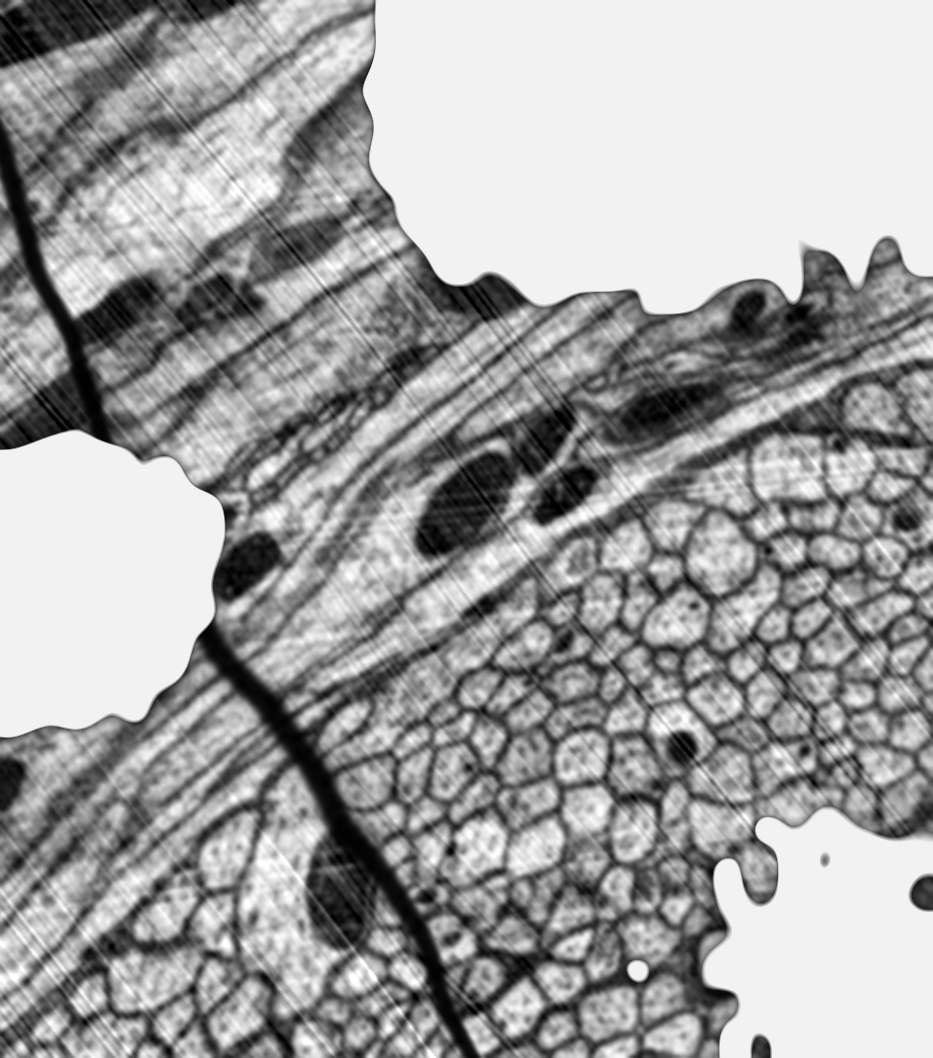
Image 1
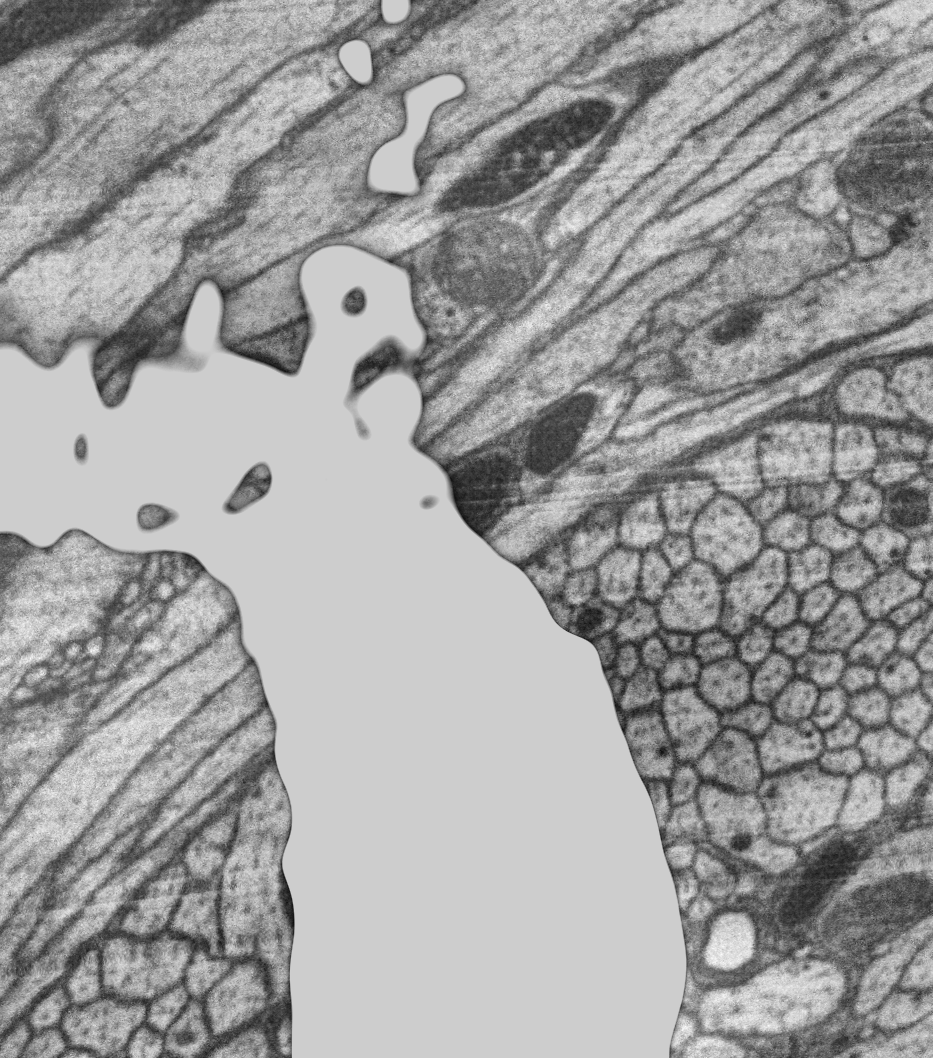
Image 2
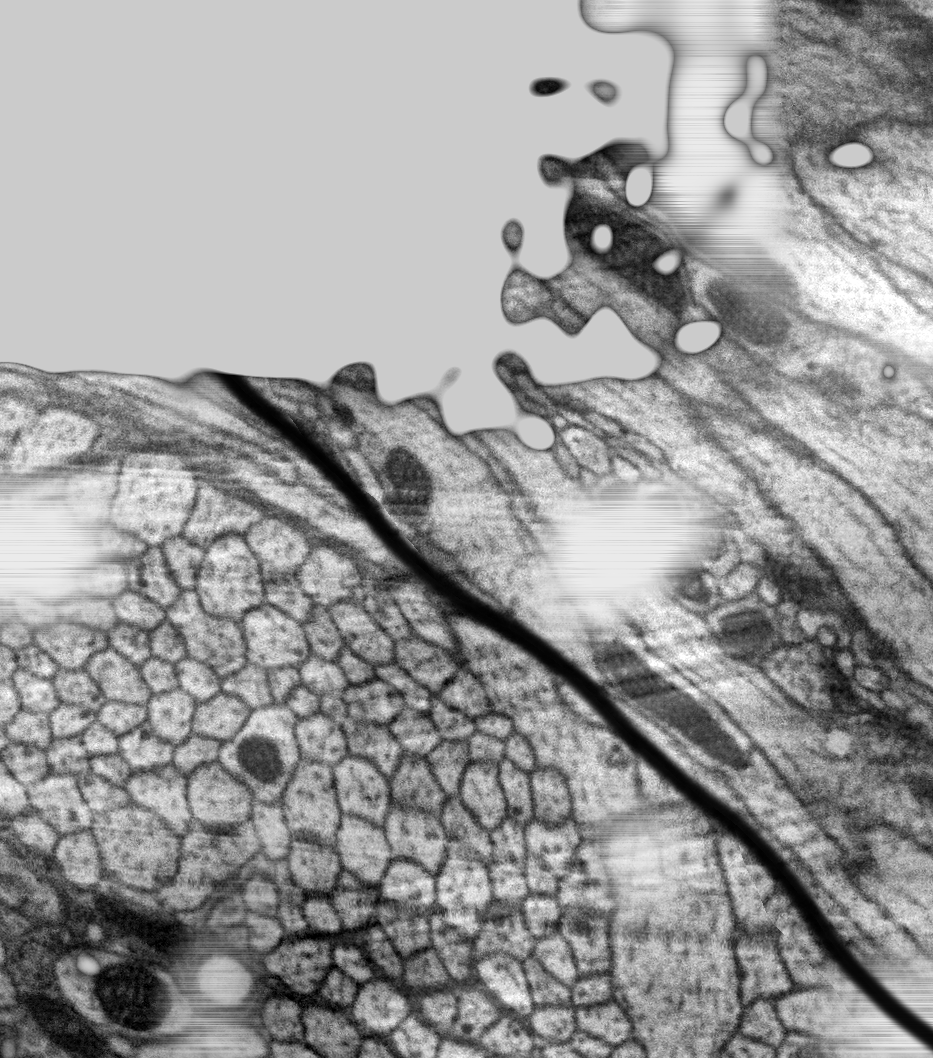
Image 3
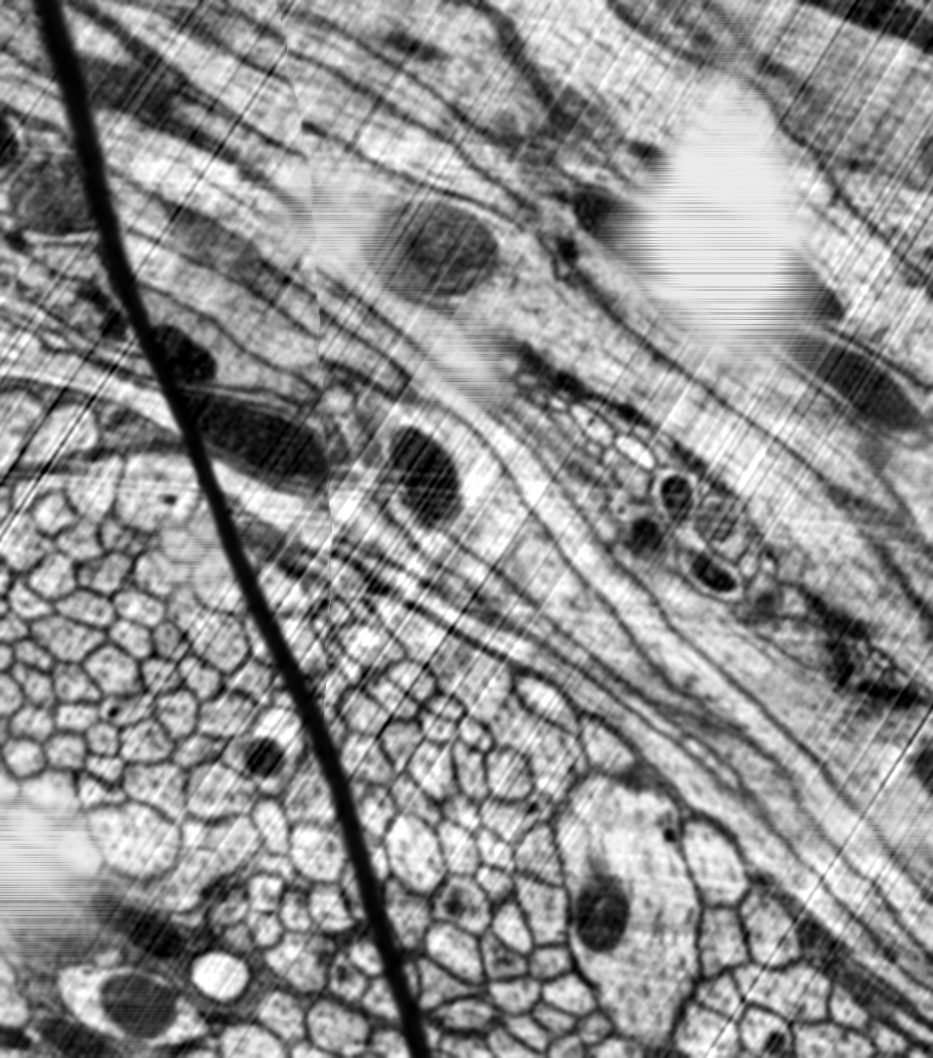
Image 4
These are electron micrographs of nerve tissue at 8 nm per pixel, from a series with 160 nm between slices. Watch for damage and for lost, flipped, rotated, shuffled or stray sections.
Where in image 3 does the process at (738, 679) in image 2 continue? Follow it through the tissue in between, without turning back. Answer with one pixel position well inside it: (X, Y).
(221, 718)

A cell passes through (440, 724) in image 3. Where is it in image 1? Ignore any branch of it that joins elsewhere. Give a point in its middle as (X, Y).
(513, 688)

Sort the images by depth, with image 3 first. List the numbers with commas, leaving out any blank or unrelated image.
3, 4, 1, 2

